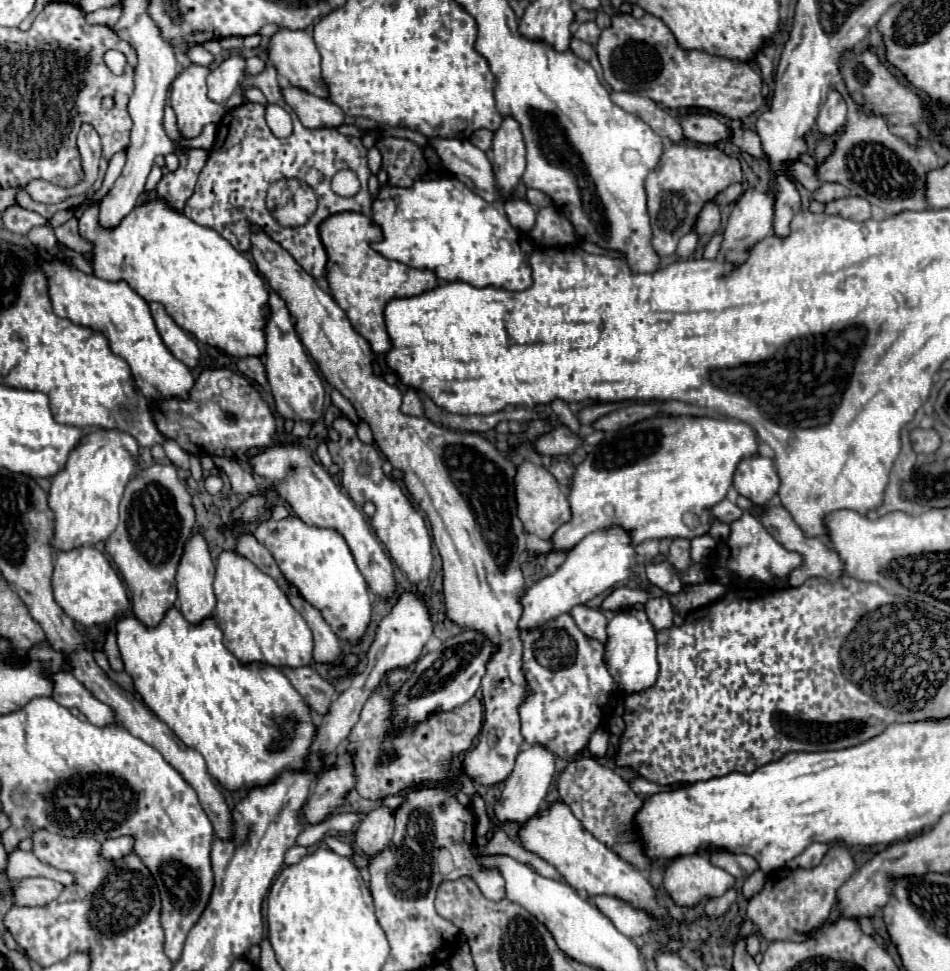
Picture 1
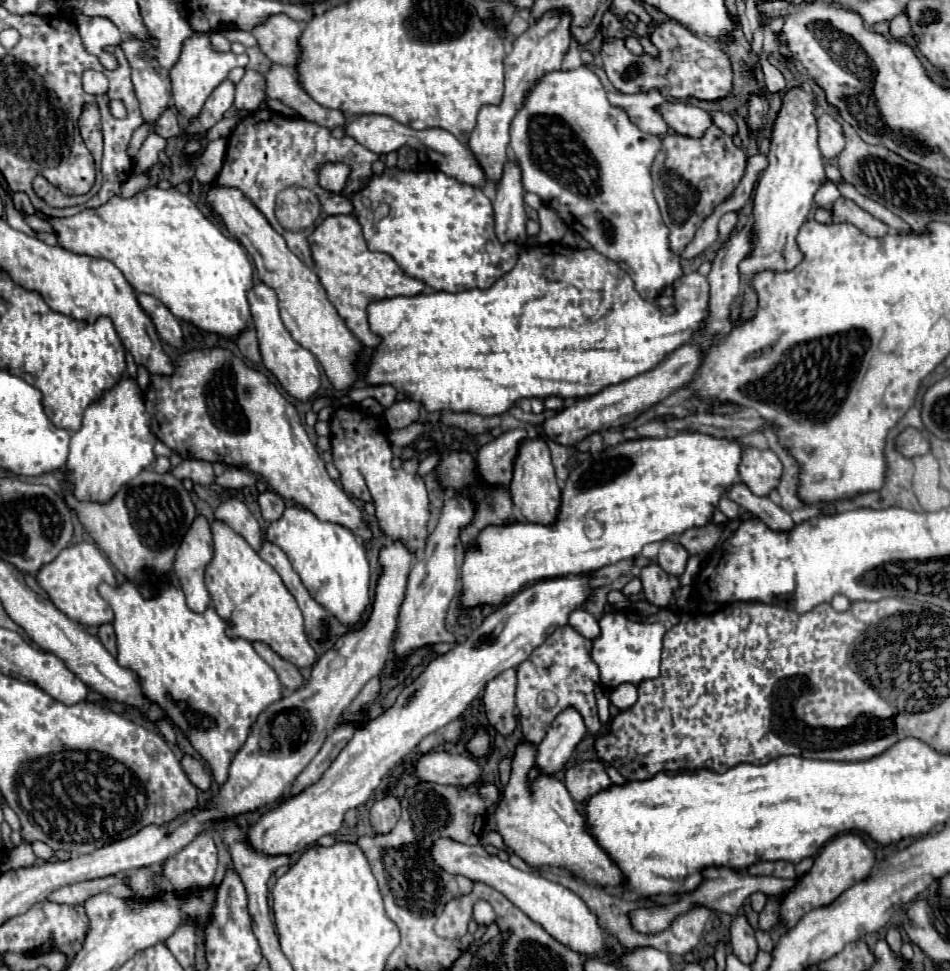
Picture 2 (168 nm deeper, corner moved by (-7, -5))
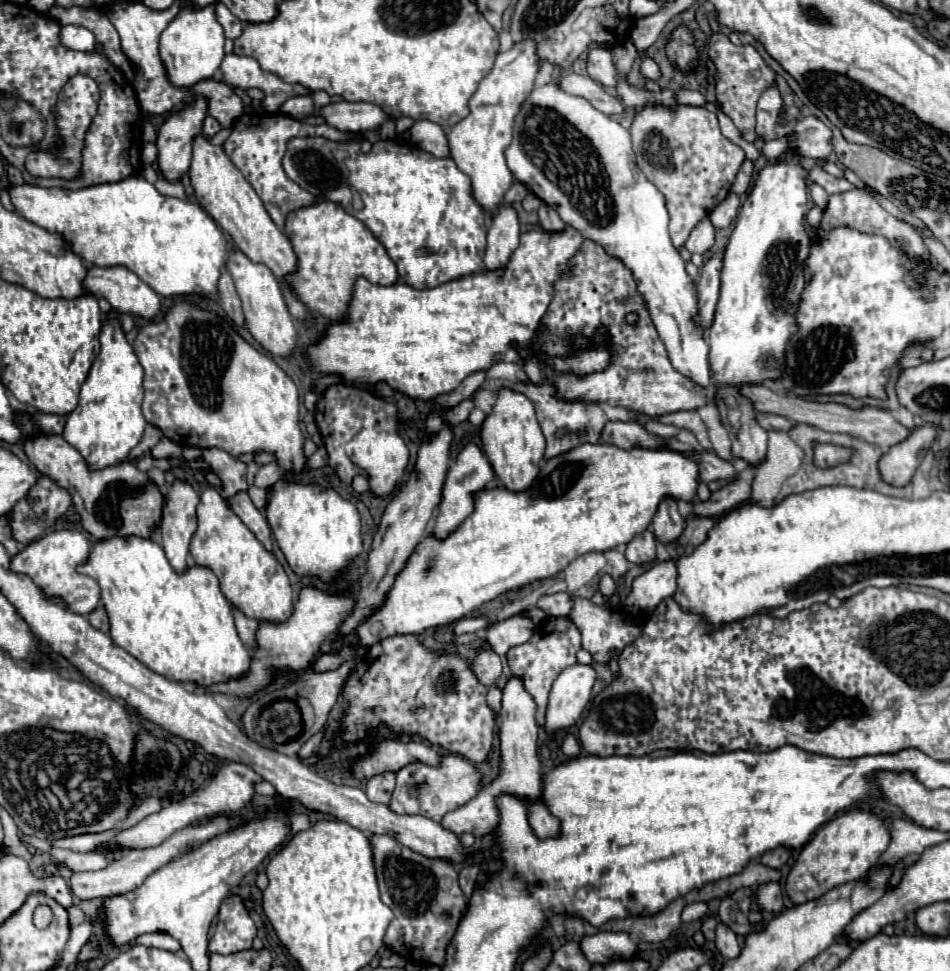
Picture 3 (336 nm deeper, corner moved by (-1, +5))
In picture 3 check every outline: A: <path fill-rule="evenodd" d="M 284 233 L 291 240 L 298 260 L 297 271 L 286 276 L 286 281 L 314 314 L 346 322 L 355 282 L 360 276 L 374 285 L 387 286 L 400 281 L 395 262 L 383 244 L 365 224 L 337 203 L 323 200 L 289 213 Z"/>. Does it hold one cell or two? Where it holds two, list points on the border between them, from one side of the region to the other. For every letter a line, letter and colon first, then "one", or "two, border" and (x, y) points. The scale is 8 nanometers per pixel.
A: one

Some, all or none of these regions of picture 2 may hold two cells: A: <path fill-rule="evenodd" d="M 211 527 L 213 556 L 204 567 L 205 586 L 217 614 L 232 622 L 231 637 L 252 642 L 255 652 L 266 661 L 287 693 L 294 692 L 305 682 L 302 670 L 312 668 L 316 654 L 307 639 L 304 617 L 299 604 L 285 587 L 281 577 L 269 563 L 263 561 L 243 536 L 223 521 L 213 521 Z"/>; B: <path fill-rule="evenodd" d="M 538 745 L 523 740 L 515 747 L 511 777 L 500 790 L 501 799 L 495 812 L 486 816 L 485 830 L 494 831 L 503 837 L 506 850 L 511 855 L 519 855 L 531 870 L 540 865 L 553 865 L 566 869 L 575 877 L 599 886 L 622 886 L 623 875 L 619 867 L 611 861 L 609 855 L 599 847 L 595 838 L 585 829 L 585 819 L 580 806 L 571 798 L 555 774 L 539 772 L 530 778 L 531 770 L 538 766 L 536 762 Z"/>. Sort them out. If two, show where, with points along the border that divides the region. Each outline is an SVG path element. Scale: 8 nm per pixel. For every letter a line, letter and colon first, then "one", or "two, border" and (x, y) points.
A: two, border (252, 642), (261, 640), (282, 658), (302, 669)
B: one

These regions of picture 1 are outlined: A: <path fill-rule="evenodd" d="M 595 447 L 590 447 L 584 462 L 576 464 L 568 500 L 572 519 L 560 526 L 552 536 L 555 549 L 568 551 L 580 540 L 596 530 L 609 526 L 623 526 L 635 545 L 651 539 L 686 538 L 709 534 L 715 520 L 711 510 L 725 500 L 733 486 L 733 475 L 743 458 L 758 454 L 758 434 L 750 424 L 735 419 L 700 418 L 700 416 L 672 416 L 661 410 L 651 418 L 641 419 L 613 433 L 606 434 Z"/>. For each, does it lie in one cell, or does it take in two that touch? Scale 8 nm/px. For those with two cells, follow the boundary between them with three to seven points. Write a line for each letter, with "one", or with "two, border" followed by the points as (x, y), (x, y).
A: one

